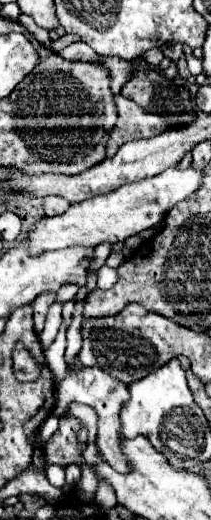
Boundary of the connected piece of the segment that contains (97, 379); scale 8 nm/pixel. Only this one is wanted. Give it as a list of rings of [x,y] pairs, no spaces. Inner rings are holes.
[[[76,360],[76,364],[68,370],[68,374],[62,380],[56,380],[52,376],[54,382],[54,416],[62,416],[68,412],[70,404],[80,402],[80,404],[88,404],[96,410],[98,414],[98,436],[96,436],[96,448],[102,454],[104,462],[108,462],[110,466],[114,466],[114,470],[118,472],[130,472],[128,468],[128,460],[122,454],[122,424],[120,424],[120,410],[124,406],[124,402],[130,398],[128,394],[128,386],[124,386],[118,378],[112,378],[110,374],[106,374],[104,370],[100,370],[98,366],[84,366],[80,360]]]

